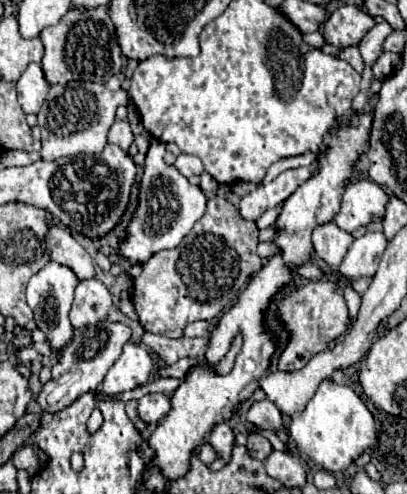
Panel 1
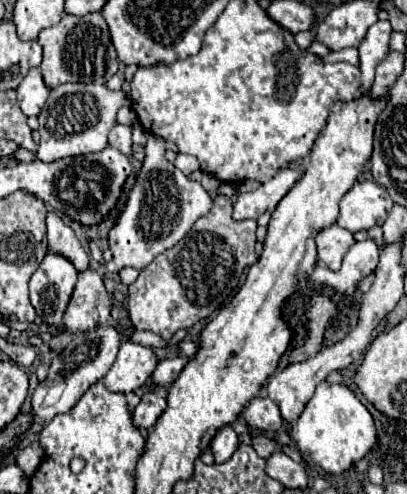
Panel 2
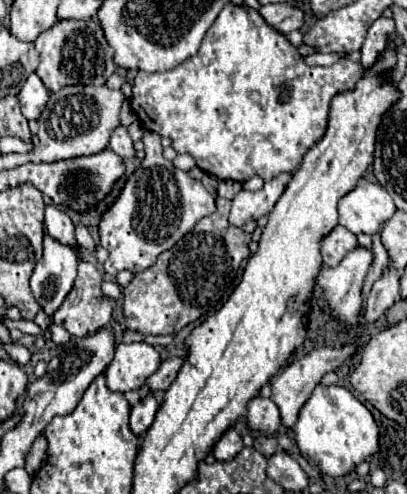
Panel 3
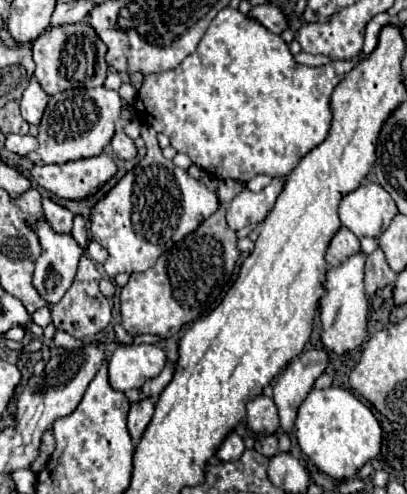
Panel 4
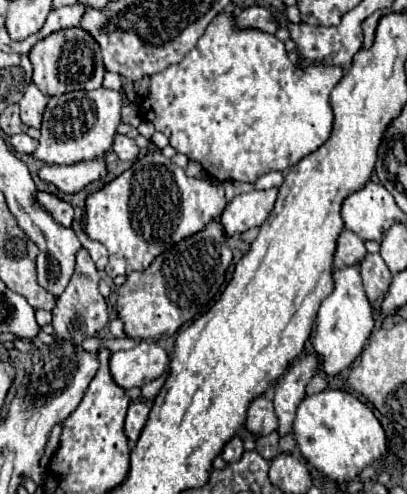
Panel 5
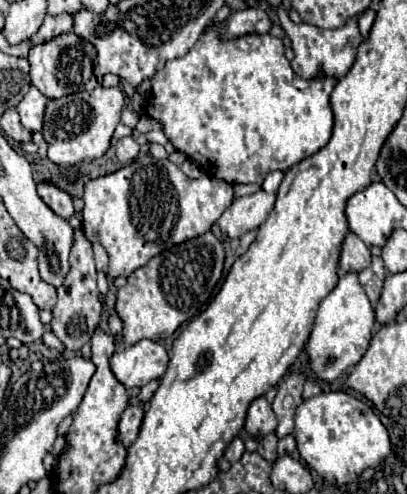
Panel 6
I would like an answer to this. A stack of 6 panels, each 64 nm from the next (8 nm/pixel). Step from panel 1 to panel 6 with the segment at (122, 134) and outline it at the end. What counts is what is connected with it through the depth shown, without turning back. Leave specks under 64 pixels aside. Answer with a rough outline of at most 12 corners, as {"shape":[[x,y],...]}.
{"shape":[[134,138],[116,140],[114,150],[122,164],[138,156],[140,146]]}

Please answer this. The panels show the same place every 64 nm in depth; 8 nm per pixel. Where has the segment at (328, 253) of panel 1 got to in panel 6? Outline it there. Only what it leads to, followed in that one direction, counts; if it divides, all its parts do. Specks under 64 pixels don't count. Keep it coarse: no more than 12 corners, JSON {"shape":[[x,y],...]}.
{"shape":[[348,232],[340,254],[340,272],[370,266],[370,248]]}

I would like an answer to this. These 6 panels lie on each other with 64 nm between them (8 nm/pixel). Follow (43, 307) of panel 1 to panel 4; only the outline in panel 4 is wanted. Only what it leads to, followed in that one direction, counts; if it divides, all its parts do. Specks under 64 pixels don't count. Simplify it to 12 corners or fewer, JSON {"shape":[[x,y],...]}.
{"shape":[[36,222],[42,254],[34,286],[56,304],[76,276],[84,248],[72,234]]}

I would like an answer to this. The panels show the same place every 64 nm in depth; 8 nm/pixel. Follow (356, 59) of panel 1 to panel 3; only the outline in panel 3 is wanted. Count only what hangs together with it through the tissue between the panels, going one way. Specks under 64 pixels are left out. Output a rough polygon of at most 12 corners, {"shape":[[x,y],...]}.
{"shape":[[322,52],[302,56],[308,66],[330,66],[342,56]]}

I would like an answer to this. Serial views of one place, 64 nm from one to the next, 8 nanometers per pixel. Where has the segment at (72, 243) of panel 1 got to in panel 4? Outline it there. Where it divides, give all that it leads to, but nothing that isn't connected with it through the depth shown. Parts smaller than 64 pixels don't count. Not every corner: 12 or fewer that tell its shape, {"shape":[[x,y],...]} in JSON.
{"shape":[[42,198],[46,220],[56,232],[72,232],[74,214]]}

